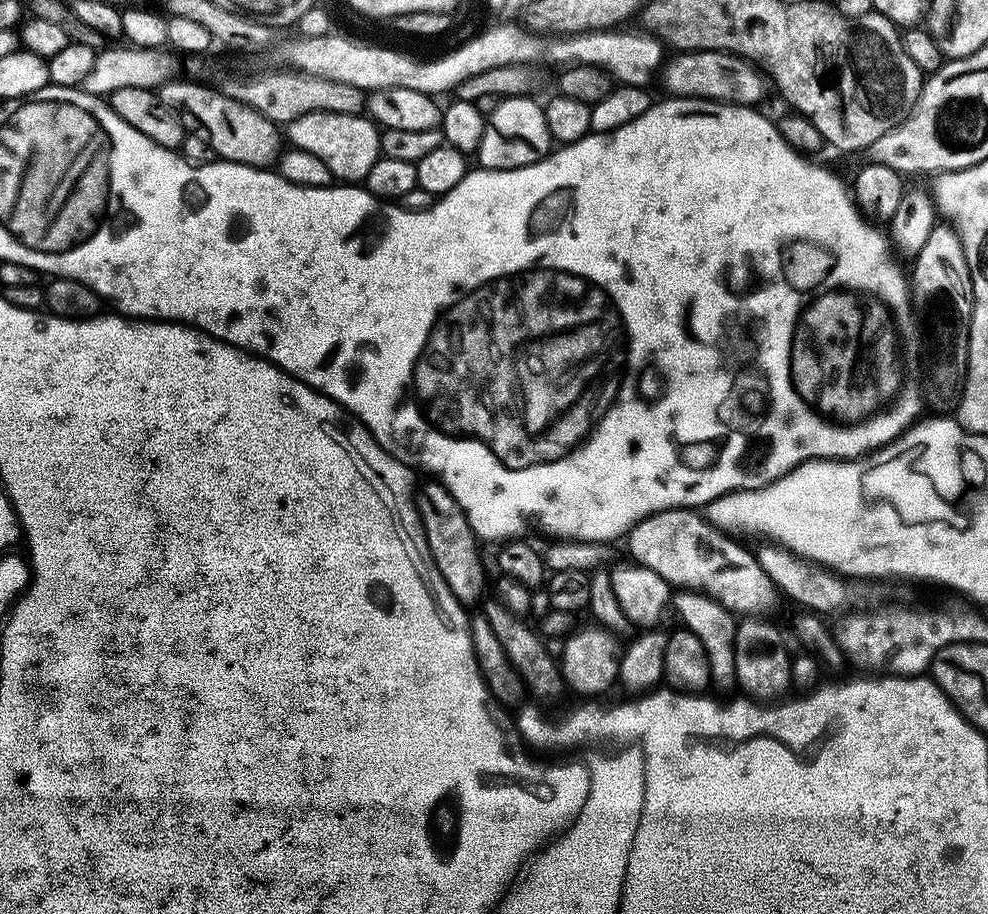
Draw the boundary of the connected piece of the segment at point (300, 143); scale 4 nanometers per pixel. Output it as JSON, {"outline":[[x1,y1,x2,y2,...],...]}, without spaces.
{"outline":[[310,112,286,124,286,140,293,149,320,158,329,167,333,177,340,182,362,182,370,174,370,166,380,159,380,132,367,115,332,112]]}

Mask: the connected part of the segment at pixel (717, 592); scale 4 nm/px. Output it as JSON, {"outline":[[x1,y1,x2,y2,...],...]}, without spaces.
{"outline":[[691,508,650,514,626,533,627,540,628,552,637,565,649,568,677,589,695,590,712,597,733,614,759,613,761,601,774,595,772,579,762,570,759,559,736,541,739,539,721,532]]}

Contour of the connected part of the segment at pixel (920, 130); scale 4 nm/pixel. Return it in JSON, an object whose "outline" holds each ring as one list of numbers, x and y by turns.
{"outline":[[920,91,907,119,867,148,867,161,876,165,889,166,904,176,918,172,939,174,966,169,964,164,960,164,960,160,964,160,964,151,958,146,950,148,942,142,938,134,938,116,949,106,946,100,924,100,924,93]]}

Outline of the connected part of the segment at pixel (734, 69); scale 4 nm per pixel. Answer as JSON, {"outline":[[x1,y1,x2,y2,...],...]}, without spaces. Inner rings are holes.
{"outline":[[685,52,676,54,672,61,667,61,664,72,664,84,671,95,676,98,695,98,697,100,719,100,721,104,759,105,764,96,765,77,755,64,749,64,742,56,734,56,731,52]]}

